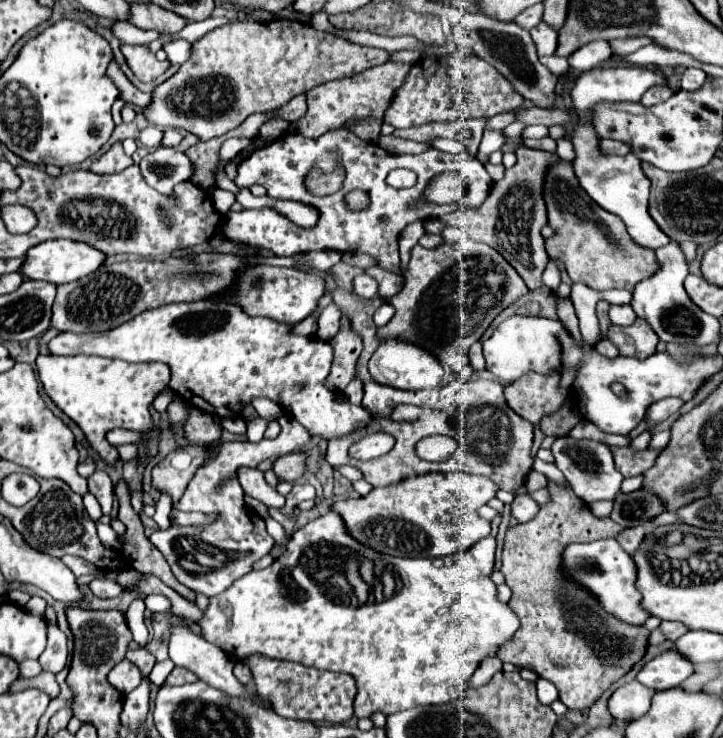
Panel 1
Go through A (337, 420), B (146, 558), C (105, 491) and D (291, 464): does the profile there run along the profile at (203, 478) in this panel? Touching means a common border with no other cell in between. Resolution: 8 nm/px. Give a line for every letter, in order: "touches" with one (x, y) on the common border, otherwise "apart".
A: touches (299, 422)
B: touches (170, 567)
C: apart
D: touches (286, 454)

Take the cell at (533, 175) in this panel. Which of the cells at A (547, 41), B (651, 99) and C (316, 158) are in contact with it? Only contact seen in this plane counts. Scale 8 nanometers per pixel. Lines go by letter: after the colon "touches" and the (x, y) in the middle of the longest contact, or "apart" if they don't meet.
A: apart
B: apart
C: touches (486, 198)

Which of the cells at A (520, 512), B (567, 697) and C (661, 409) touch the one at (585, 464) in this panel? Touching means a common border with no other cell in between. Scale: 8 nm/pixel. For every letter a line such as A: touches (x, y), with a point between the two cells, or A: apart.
A: apart
B: touches (578, 496)
C: apart

